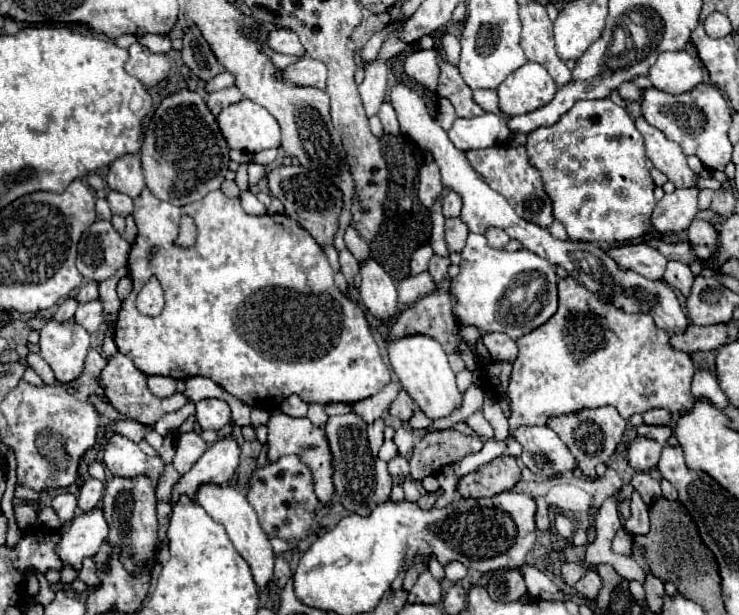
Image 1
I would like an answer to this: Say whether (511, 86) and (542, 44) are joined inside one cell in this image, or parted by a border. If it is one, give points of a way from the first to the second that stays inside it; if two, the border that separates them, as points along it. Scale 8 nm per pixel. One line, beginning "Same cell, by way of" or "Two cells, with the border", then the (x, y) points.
Two cells, with the border (528, 61), (541, 64), (549, 72), (558, 87)

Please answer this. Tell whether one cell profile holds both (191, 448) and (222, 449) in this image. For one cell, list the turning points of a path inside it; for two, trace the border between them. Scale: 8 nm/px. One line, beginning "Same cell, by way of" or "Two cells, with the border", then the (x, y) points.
Two cells, with the border (182, 475), (187, 474), (201, 459), (208, 446)

